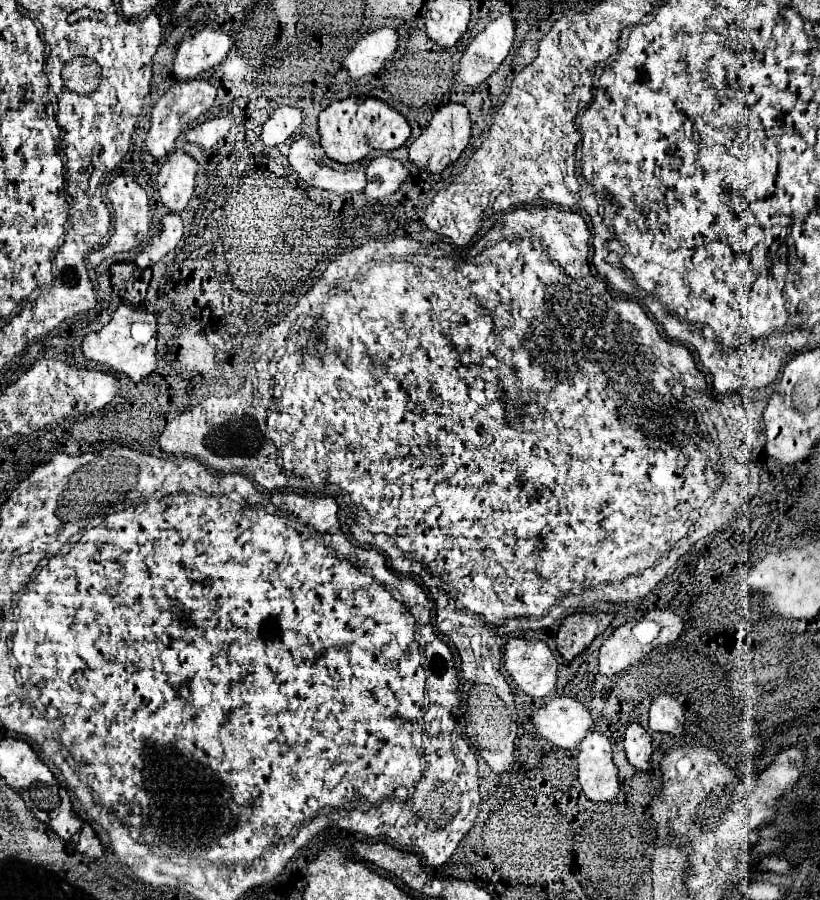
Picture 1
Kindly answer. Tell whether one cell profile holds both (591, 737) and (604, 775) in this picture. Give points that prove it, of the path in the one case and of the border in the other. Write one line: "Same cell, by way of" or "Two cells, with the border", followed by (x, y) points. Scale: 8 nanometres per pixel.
Same cell, by way of (603, 761)

